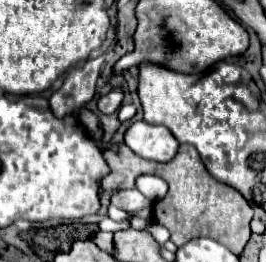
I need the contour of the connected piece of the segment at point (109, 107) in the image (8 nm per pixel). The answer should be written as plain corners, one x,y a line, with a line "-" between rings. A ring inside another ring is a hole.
116,87
116,89
112,89
110,93
106,93
104,97
100,97
98,109
100,109
102,113
110,115
110,113
118,111
118,107
122,105
122,99
124,99
124,91
122,91
120,87

